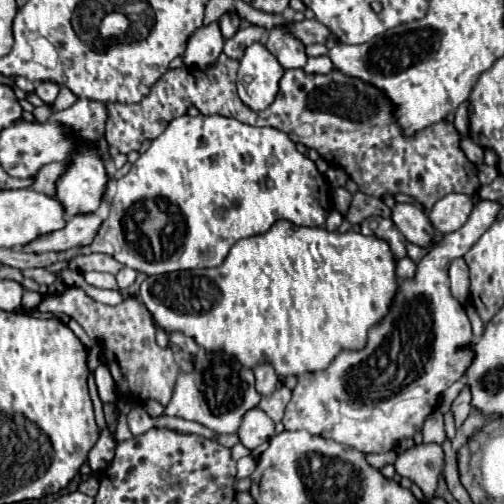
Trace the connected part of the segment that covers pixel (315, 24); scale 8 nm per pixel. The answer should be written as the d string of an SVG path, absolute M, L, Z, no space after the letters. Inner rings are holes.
M303 19L301 23L293 23L289 27L289 33L293 37L297 37L303 45L311 45L311 43L325 43L327 37L331 35L331 31L321 25L317 19Z

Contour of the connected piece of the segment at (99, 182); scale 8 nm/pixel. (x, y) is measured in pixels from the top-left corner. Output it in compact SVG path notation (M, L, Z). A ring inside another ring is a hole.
M83 149L57 181L57 199L67 213L93 213L105 193L107 171L95 149Z

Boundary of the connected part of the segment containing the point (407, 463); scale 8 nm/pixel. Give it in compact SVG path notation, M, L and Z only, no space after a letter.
M437 443L413 445L405 453L401 453L395 461L397 473L417 483L427 501L433 499L435 495L441 467L443 467L443 449Z

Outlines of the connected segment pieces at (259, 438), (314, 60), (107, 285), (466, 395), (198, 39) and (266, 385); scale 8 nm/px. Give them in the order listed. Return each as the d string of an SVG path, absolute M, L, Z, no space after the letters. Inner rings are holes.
M251 409L245 413L241 429L239 429L239 439L245 447L255 449L261 443L269 441L273 435L275 435L275 423L267 417L265 411Z
M327 55L323 57L309 57L307 65L303 67L305 73L329 73L333 69L333 63Z
M91 271L91 273L83 273L85 281L93 287L99 287L99 289L111 289L111 291L117 291L117 283L115 283L115 277L109 275L109 273L97 273L97 271Z
M465 385L463 391L459 393L459 397L457 397L457 399L453 401L453 405L451 405L451 411L453 411L453 415L455 415L455 425L457 425L457 427L465 421L465 417L469 415L471 409L473 409L473 405L471 405L471 391L469 391L469 385Z
M209 23L207 27L197 29L197 33L189 37L187 49L183 53L183 61L185 65L205 69L213 65L213 61L217 61L221 51L223 51L221 29L217 23Z
M261 363L253 371L255 371L255 379L257 379L257 391L261 395L271 395L279 383L275 369L269 363Z

